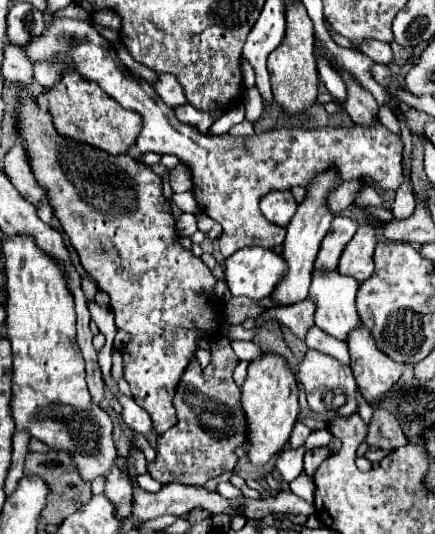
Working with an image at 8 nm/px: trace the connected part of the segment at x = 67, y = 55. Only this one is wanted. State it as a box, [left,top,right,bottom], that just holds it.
[25,19,404,257]

